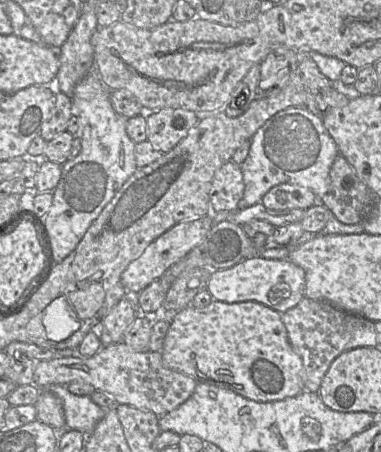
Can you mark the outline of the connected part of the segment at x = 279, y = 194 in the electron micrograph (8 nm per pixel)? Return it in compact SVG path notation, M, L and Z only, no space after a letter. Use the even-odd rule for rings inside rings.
M288 183L272 187L260 201L270 210L307 210L317 202L317 196L309 188Z

